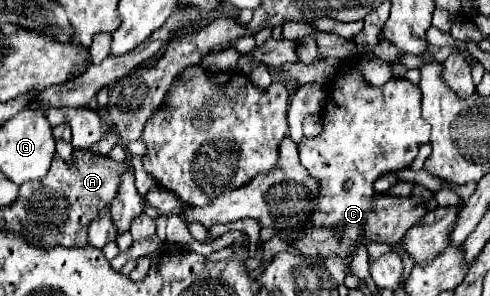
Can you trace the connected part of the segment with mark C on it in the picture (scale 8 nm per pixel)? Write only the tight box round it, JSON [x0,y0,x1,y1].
[291,60,431,264]

